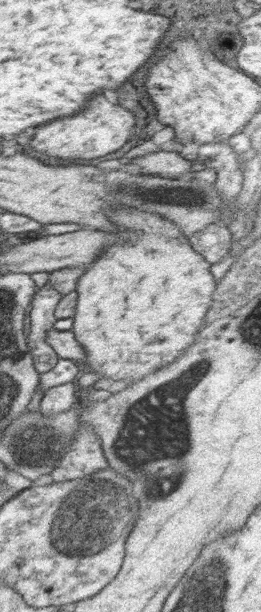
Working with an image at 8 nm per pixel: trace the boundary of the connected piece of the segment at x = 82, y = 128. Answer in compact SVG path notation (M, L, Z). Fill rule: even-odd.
M102 94L94 96L89 100L87 107L80 110L80 113L70 117L48 122L44 126L38 126L32 136L33 150L48 156L48 158L62 158L62 160L74 160L84 162L106 156L122 148L132 138L134 126L136 126L137 113L128 107L128 103L120 102L118 105L110 103Z

